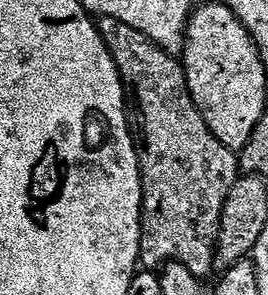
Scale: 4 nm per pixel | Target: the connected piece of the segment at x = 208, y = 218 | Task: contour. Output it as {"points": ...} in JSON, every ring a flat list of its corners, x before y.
{"points":[[100,16,98,17,97,23,101,38,105,42,109,54,113,54,113,62,117,66,119,77,123,79,125,85,127,120,131,124,131,136,135,139,135,149,137,150,139,169,141,170,141,182,143,183,143,213,141,214,139,264,147,270,159,270,162,269,163,265,166,264,168,260,176,260,177,262,181,262,181,266,189,266,189,270,193,270,195,276,207,278,207,275,209,275,210,272,213,272,213,269,215,268,215,239,219,237,219,219,221,218,221,210,225,206,225,202,229,198,233,186,241,176,239,157,233,150,221,146,221,142,217,142,217,138,213,138,213,130,209,130,209,126,205,126,205,118,201,118,201,110,197,110,197,106,189,94,187,75,183,72,182,63,180,63,176,57,170,56,165,50,161,50,161,46,157,46,152,40,145,38,145,34,133,30,133,26,125,26,125,22,117,22,117,18]]}

